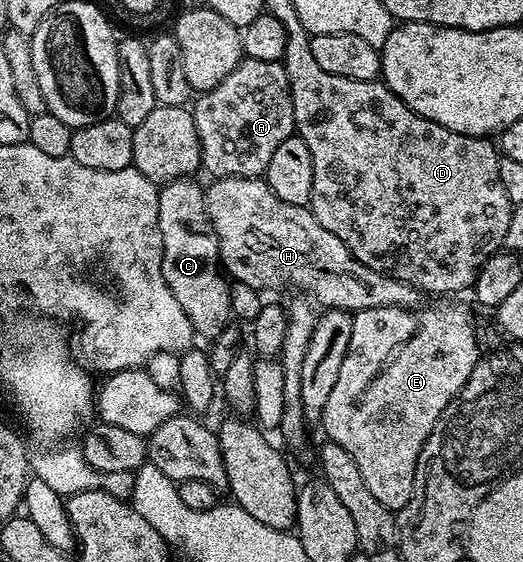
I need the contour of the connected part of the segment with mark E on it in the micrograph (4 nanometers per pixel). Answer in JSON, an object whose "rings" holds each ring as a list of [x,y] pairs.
{"rings":[[[454,300],[447,302],[450,302],[447,306],[427,305],[415,310],[389,306],[357,311],[353,315],[352,343],[379,346],[386,362],[379,366],[374,362],[362,362],[366,358],[365,352],[351,348],[344,364],[340,364],[340,376],[336,376],[336,384],[328,395],[328,404],[324,404],[320,426],[326,429],[325,437],[340,444],[340,448],[344,448],[344,452],[356,460],[356,468],[360,468],[360,476],[364,476],[364,484],[368,484],[372,496],[395,512],[402,510],[404,504],[412,500],[420,452],[436,420],[440,420],[446,405],[460,392],[460,388],[464,388],[480,357],[478,334],[474,331],[474,318],[469,308],[457,306]]]}

